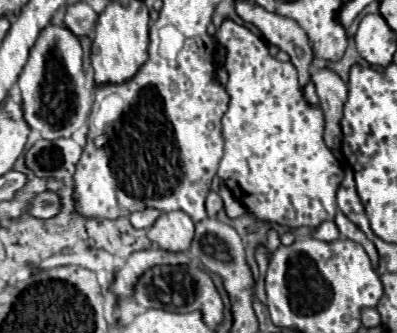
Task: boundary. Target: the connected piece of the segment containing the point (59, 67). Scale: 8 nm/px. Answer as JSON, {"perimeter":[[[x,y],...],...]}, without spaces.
{"perimeter":[[[48,25],[30,51],[18,77],[18,87],[22,91],[24,121],[30,129],[38,131],[42,139],[72,137],[74,131],[86,125],[92,109],[92,89],[86,83],[86,73],[82,69],[82,47],[78,37],[62,25]]]}

